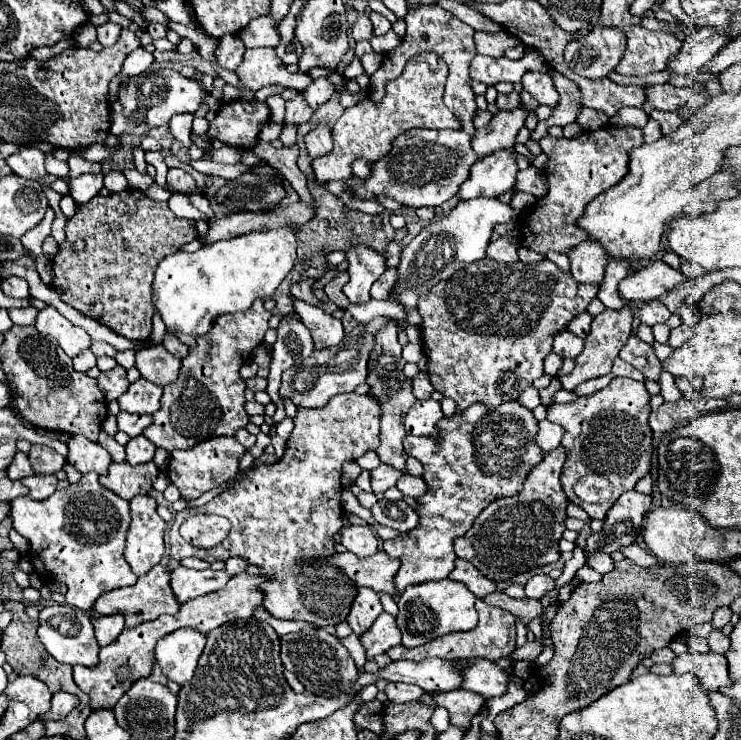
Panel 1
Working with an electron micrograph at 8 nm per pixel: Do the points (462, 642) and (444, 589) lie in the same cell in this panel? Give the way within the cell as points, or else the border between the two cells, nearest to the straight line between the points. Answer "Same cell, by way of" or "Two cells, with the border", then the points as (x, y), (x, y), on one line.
Two cells, with the border (402, 644), (408, 648), (420, 647), (443, 635), (454, 632), (467, 632), (474, 629), (478, 625), (478, 613), (475, 609), (475, 603), (478, 598)

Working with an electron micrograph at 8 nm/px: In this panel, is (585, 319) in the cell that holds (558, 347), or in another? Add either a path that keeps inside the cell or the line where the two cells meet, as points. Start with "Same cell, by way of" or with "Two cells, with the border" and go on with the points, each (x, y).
Two cells, with the border (566, 330), (570, 331), (571, 333), (574, 333), (575, 335), (577, 335), (577, 337), (580, 337), (584, 340)

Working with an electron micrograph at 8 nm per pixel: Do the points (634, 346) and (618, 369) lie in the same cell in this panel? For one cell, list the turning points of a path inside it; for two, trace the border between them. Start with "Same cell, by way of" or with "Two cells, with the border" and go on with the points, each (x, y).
Two cells, with the border (618, 358), (621, 358), (623, 361), (626, 361), (628, 364), (631, 364), (633, 367), (635, 367), (635, 369), (638, 369), (646, 378)

